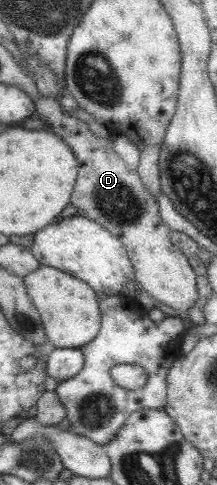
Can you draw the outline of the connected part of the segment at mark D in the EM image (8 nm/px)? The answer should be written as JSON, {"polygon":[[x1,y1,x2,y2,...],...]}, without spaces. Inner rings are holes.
{"polygon":[[40,97,36,103,37,116,60,137,78,159,78,176,71,204,79,209,80,216,87,217,105,227,125,247,135,269,138,286,153,299,169,305,187,319,186,312,199,298,197,275,188,257,171,242,171,229,163,223,157,199,143,185,137,170,129,169,115,153,110,138,101,138,89,130,89,126,73,116,65,115,60,99]]}

